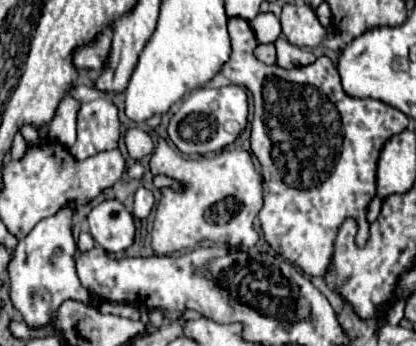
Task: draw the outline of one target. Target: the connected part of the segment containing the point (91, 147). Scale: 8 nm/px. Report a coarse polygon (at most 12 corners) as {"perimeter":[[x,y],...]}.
{"perimeter":[[106,98],[78,108],[76,160],[118,148],[118,108]]}

